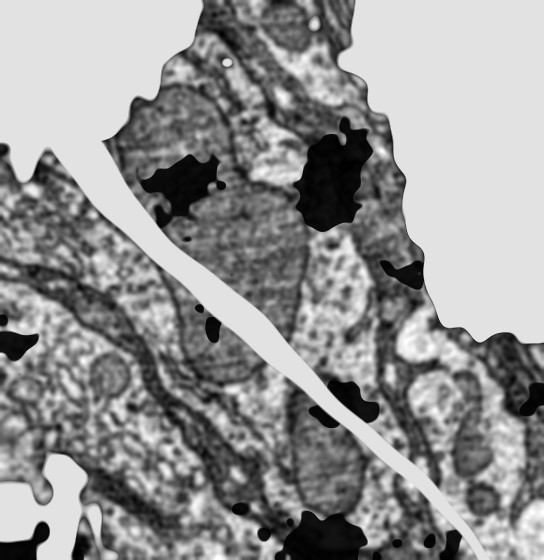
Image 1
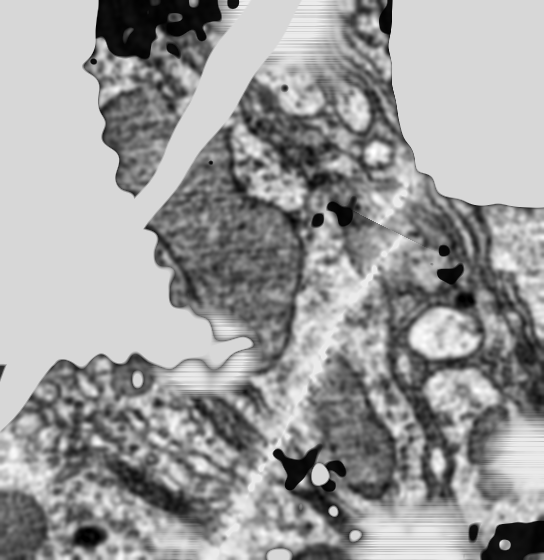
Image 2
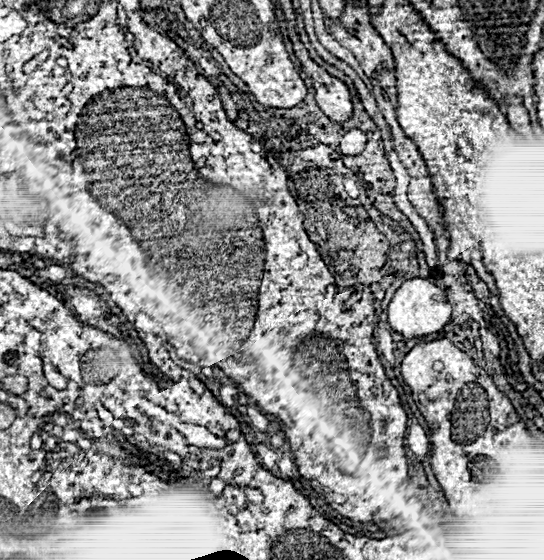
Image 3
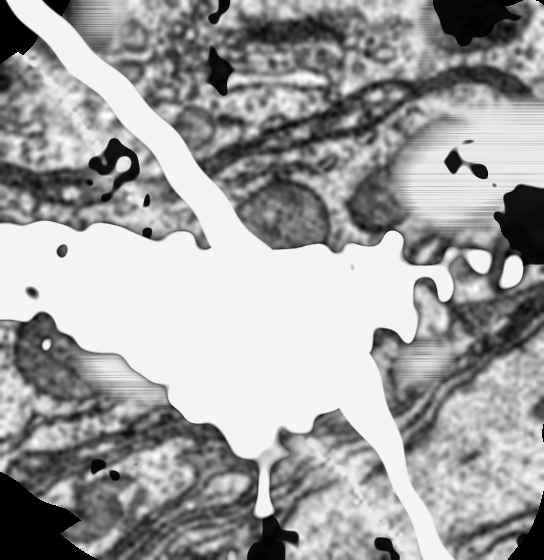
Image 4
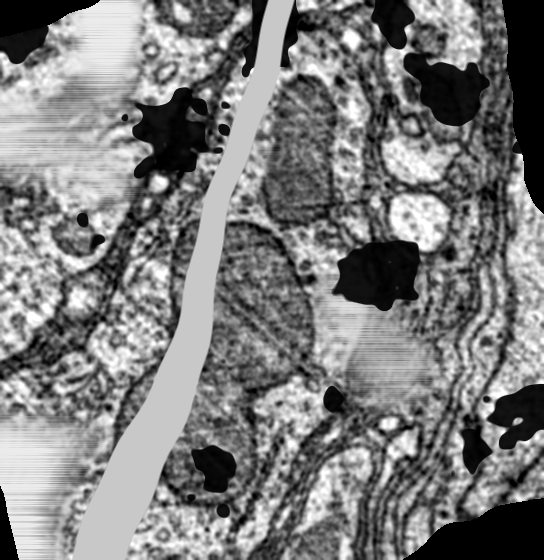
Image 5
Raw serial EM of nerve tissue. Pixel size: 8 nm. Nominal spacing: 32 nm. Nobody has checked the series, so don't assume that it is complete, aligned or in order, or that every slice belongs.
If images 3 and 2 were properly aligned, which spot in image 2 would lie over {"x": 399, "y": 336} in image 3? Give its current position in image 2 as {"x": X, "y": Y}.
{"x": 418, "y": 358}

